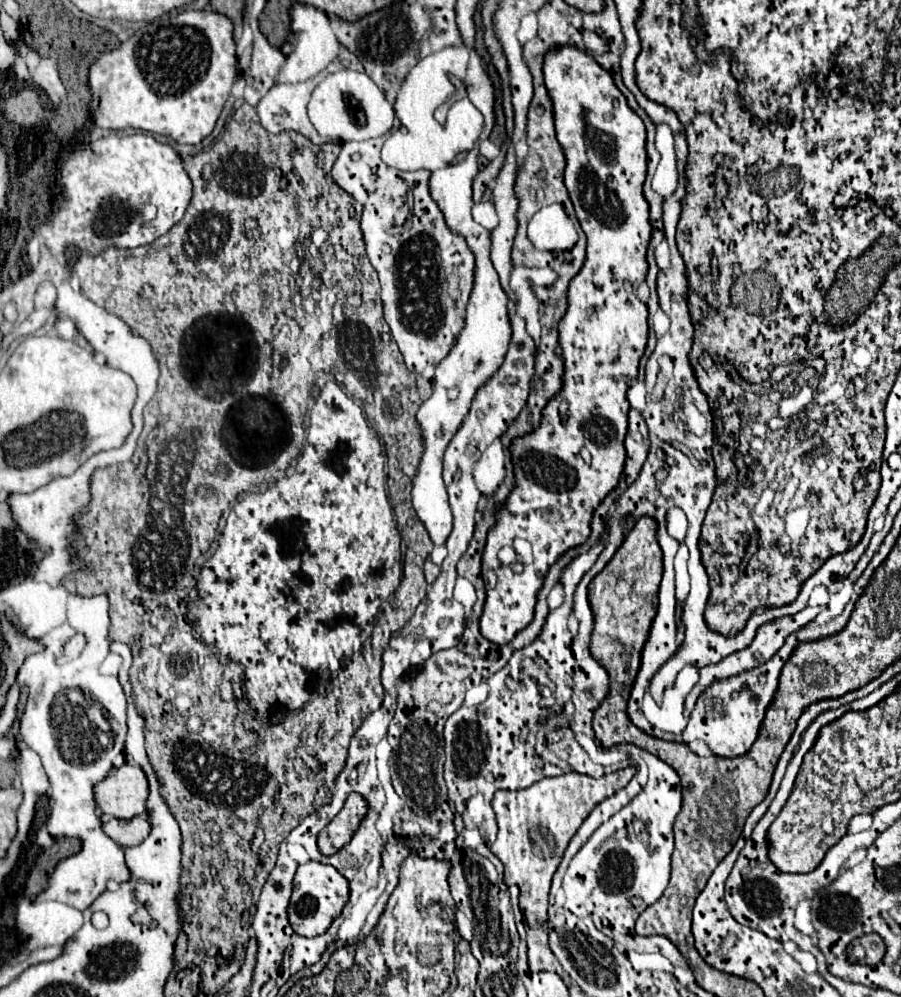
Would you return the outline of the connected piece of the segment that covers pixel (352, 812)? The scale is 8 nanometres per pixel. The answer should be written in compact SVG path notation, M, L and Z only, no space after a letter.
M359 793L347 795L347 801L339 815L331 819L331 823L319 833L317 847L323 855L335 855L355 833L361 819L367 813L367 801Z

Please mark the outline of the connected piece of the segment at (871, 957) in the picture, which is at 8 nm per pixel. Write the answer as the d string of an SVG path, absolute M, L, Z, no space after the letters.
M867 933L867 935L861 935L857 939L859 945L865 947L865 959L861 963L867 963L867 965L877 965L883 955L885 955L885 945L883 945L883 939L877 935L877 933Z

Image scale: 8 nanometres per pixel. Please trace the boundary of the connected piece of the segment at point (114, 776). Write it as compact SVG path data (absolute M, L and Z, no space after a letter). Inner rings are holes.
M125 763L119 769L111 769L103 781L95 783L95 805L103 815L133 819L147 811L147 793L147 779L141 767Z

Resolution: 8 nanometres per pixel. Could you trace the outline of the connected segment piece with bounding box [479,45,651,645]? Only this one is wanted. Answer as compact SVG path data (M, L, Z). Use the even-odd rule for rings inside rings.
M563 45L563 47L557 47L557 49L551 49L547 51L545 59L543 59L543 77L545 77L545 87L547 87L547 93L551 97L551 103L553 103L553 119L555 119L555 131L557 131L557 141L565 153L565 159L567 159L567 165L565 165L565 173L563 173L563 181L565 181L565 187L569 191L569 197L575 205L575 213L577 213L577 219L581 223L581 229L585 231L587 235L587 257L585 257L585 263L581 267L581 271L571 279L569 283L569 289L567 289L567 311L563 315L563 319L559 321L559 347L563 351L563 387L559 391L559 395L555 395L555 399L551 399L551 403L547 403L547 407L543 409L543 415L541 415L541 423L535 431L523 435L523 437L517 437L513 439L511 443L511 459L513 459L513 467L515 467L515 487L513 491L509 493L507 501L497 509L495 513L495 525L489 529L487 533L487 543L485 543L485 549L483 549L483 561L481 565L485 567L493 567L493 571L497 573L497 585L487 591L487 597L485 597L485 605L483 605L483 613L481 613L481 619L479 619L479 629L481 629L481 635L491 641L491 643L509 643L523 627L527 627L527 623L531 623L533 619L533 609L535 609L535 601L537 601L537 593L543 585L543 579L549 571L549 567L553 565L553 561L563 555L567 549L571 547L577 547L581 543L587 541L589 537L589 523L591 523L591 515L595 511L595 507L599 507L599 503L605 499L605 495L617 487L619 483L619 477L623 473L623 465L625 465L625 447L623 447L623 439L625 439L625 433L627 433L627 411L629 411L629 403L625 399L625 391L629 387L629 381L633 375L637 375L637 367L639 367L639 359L645 351L645 343L647 343L647 307L645 303L641 303L637 297L635 297L635 289L645 281L645 275L647 275L647 261L645 261L645 253L647 253L647 245L649 245L649 239L651 239L651 225L649 225L649 205L643 197L643 181L645 181L645 175L647 175L647 153L645 153L645 125L643 121L629 109L623 93L615 87L611 75L587 53L579 51L577 47L571 47L571 45ZM625 281L631 283L633 291L625 291ZM515 537L521 537L521 539L527 539L531 545L533 545L533 565L527 567L517 575L513 573L511 569L503 567L501 561L497 559L497 553L501 547L505 545L511 545Z

